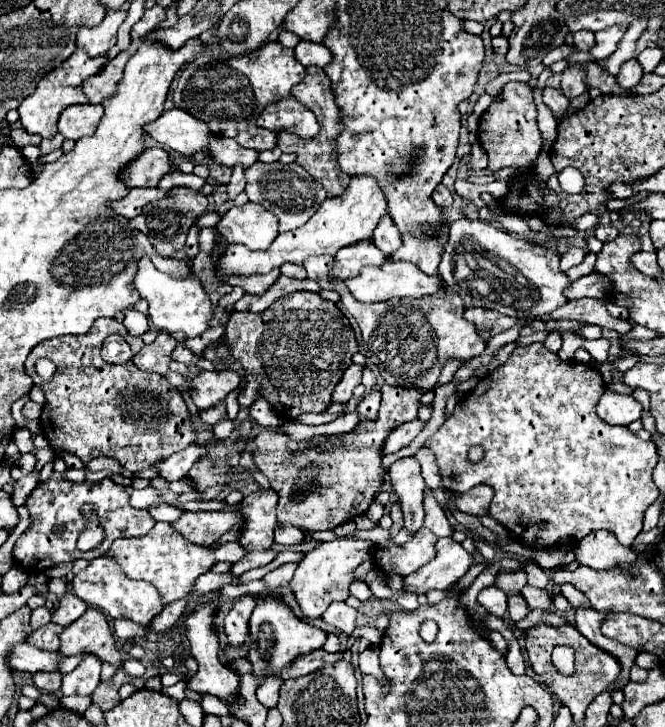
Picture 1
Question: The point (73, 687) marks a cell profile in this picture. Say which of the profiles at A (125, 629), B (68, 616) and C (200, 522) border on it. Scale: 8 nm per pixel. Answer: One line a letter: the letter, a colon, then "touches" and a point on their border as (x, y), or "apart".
A: apart
B: apart
C: apart

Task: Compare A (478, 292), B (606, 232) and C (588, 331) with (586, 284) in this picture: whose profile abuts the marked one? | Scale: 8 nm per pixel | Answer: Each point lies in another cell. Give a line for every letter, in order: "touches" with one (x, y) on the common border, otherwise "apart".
A: touches (565, 292)
B: apart
C: apart

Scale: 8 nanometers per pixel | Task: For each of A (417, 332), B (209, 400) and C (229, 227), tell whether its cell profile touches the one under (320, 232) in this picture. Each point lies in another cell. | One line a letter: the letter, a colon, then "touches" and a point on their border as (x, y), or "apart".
A: touches (316, 255)
B: apart
C: touches (251, 248)

